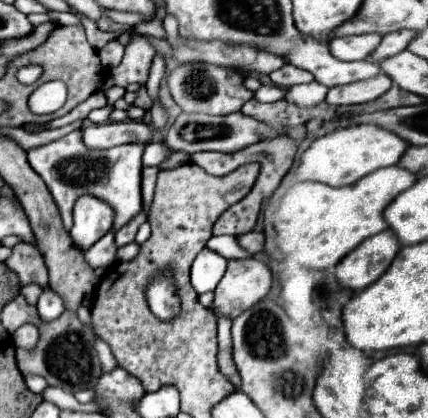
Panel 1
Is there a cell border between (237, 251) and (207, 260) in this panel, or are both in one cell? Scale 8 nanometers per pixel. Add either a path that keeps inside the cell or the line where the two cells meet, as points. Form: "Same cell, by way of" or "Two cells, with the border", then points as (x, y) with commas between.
Two cells, with the border (205, 248), (211, 249), (212, 251), (219, 253), (220, 255), (222, 255), (222, 257), (225, 257), (227, 260)

